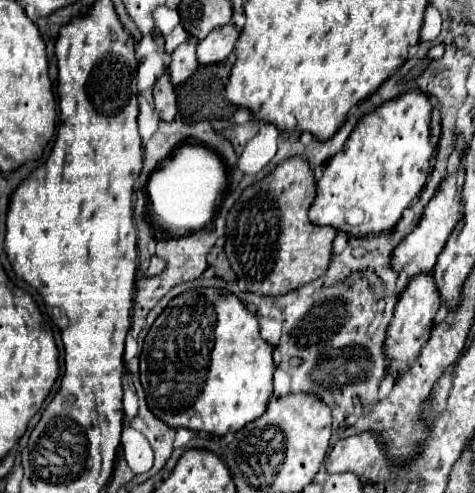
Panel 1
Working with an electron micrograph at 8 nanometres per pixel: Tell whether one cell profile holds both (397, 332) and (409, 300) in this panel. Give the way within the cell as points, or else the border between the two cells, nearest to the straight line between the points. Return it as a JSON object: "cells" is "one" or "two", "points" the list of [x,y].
{"cells":"one","points":[[396,331]]}

